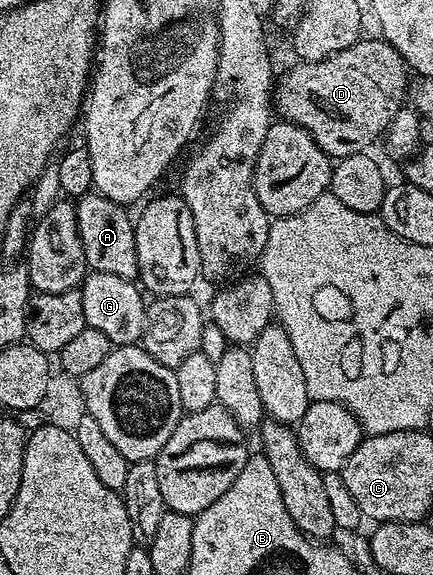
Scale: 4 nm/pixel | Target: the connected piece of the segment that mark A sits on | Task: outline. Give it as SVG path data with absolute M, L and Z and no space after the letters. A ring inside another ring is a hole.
M90 191L76 198L79 239L83 243L86 266L94 273L119 275L119 279L137 281L139 278L139 255L135 255L135 221L124 205L107 199L101 193Z

